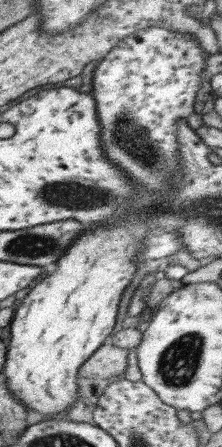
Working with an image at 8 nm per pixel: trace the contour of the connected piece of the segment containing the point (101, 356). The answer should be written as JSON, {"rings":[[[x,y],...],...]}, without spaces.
{"rings":[[[106,342],[102,344],[78,370],[78,377],[102,378],[110,382],[126,374],[128,367],[127,349]]]}

